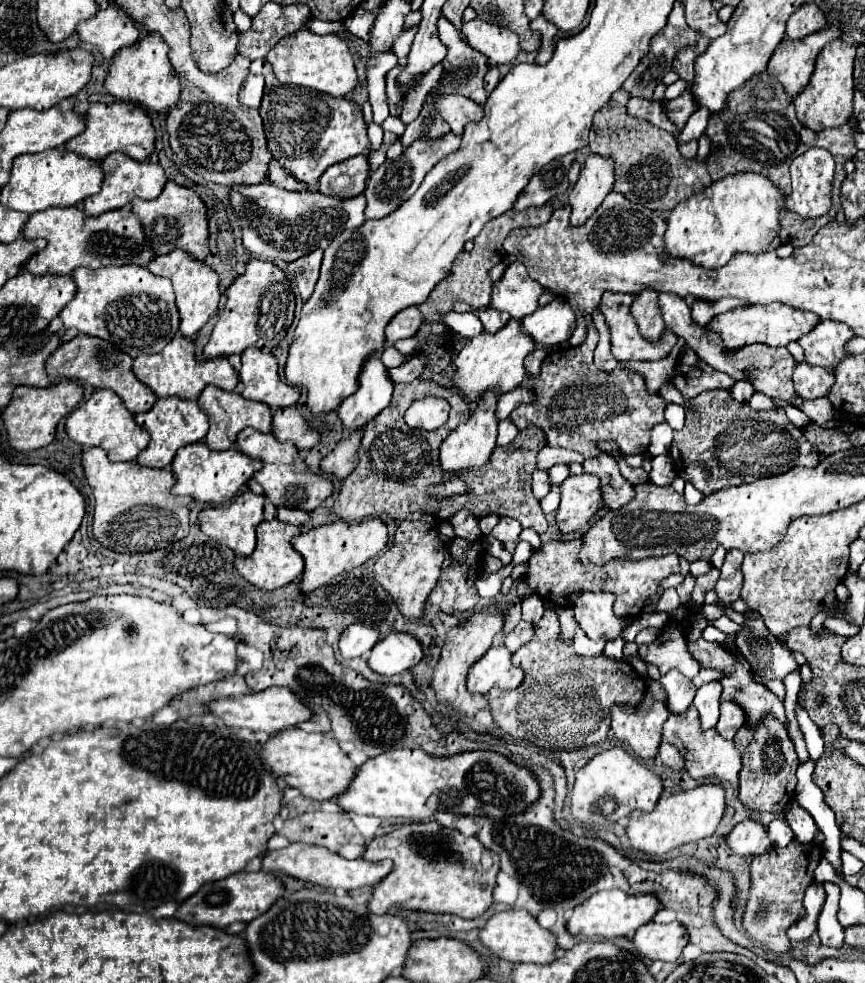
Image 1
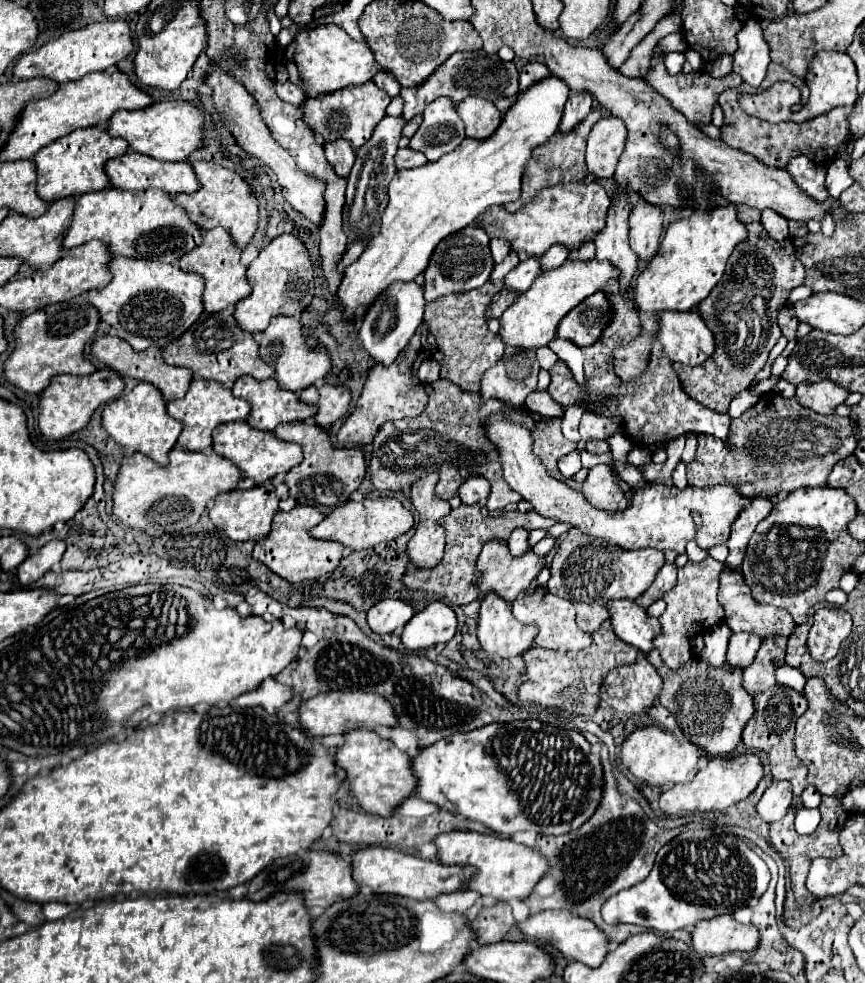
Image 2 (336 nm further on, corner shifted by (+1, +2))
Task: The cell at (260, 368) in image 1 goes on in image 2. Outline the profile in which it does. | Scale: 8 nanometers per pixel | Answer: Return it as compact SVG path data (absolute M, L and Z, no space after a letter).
M275 316L271 320L271 324L261 332L259 354L265 362L275 362L275 380L281 384L281 388L287 388L291 392L301 392L309 388L315 380L323 378L331 370L331 358L307 346L303 324L299 318L293 316Z

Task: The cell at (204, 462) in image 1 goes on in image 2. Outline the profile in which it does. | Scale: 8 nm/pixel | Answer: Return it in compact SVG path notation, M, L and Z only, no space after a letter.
M235 420L235 422L227 422L223 426L217 426L217 430L213 432L213 448L219 454L237 462L243 478L253 478L257 484L263 484L265 480L271 480L273 476L277 476L281 472L289 472L293 466L303 462L301 444L283 442L283 440L275 438L273 432L263 432L263 430L251 428L249 422L245 422L245 420Z

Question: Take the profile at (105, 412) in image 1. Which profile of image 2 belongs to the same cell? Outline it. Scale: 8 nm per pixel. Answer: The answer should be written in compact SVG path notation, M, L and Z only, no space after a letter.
M139 382L129 394L113 400L103 410L103 428L113 436L117 444L121 444L127 452L141 452L153 458L157 464L169 464L169 452L175 446L183 422L171 418L167 414L167 400L161 390L153 388L153 384Z

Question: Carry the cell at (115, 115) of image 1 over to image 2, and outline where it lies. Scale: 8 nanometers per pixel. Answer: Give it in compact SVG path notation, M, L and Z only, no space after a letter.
M171 100L171 102L155 102L145 110L115 112L107 130L111 136L125 138L135 152L147 154L157 160L177 162L177 160L187 160L191 152L201 148L203 128L205 128L205 114L197 110L193 102Z

